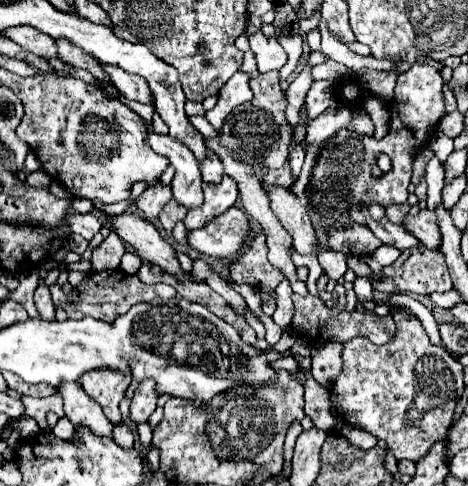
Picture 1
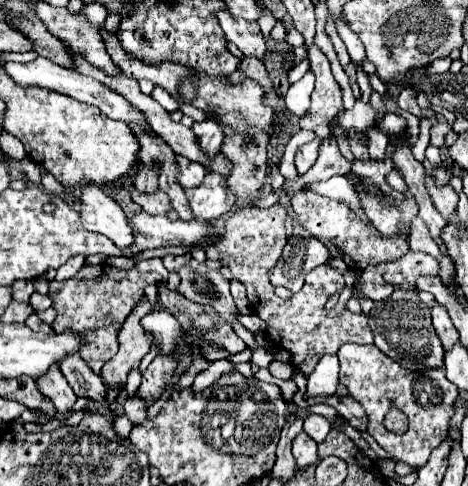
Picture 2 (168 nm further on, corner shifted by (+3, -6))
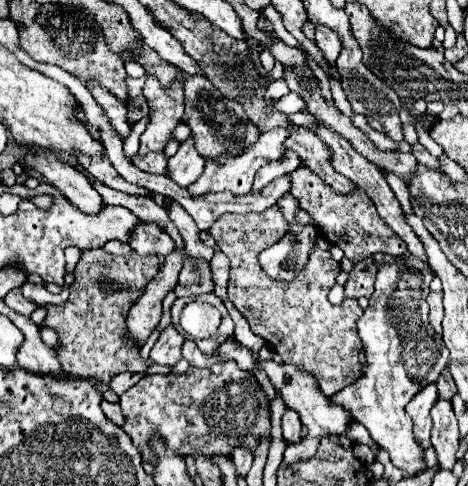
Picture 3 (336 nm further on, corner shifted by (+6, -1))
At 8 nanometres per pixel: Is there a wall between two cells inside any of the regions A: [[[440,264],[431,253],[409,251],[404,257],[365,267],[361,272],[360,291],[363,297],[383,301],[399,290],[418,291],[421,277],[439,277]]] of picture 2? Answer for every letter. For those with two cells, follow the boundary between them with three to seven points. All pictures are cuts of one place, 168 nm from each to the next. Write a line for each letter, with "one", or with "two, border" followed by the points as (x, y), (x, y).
A: one

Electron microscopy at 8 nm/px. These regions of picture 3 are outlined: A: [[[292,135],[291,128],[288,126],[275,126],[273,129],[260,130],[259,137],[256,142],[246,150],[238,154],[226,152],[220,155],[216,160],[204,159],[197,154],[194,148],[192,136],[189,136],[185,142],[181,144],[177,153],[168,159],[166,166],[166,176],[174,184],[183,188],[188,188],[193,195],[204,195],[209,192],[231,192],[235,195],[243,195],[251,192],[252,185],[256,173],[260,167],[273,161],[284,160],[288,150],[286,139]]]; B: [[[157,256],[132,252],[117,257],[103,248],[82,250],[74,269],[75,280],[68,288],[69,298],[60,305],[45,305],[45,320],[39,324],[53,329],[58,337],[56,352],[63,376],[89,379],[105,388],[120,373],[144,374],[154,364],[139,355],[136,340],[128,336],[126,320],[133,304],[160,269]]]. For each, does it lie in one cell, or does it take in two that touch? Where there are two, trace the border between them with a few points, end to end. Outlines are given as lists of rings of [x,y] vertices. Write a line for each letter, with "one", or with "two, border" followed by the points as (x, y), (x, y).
A: two, border (206, 160), (202, 172), (188, 188)
B: one

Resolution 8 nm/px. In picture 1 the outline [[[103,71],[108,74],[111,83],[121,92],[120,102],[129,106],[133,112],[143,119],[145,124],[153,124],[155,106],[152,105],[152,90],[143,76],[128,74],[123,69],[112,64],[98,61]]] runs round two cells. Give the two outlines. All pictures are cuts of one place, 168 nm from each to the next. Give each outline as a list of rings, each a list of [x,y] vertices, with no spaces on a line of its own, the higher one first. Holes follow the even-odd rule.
[[[98,61],[103,71],[108,74],[111,83],[120,90],[121,94],[129,100],[136,100],[143,104],[152,104],[152,90],[149,89],[147,80],[143,76],[128,74],[123,69],[112,64]]]
[[[122,94],[119,96],[119,100],[126,106],[129,106],[133,112],[138,114],[140,118],[143,119],[145,124],[153,124],[153,116],[155,114],[154,111],[156,110],[155,106],[152,104],[143,104],[142,102],[137,102],[136,100],[129,100]]]

